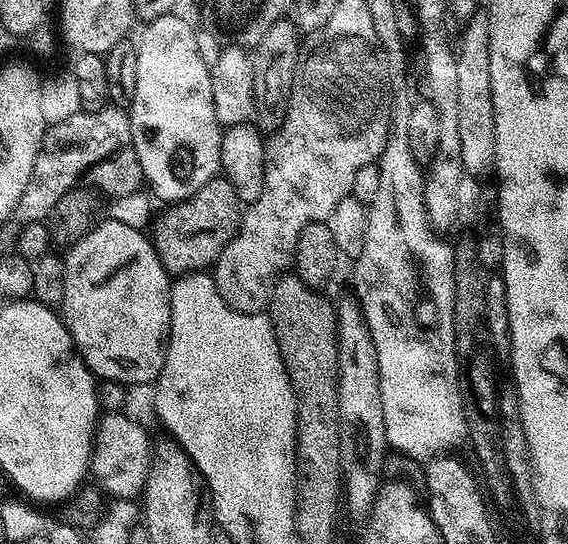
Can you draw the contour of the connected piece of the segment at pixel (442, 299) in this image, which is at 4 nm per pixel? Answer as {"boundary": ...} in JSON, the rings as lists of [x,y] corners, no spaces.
{"boundary":[[[392,61],[386,64],[386,82],[390,84],[390,135],[386,138],[386,144],[382,150],[382,156],[379,157],[377,165],[379,169],[379,188],[376,190],[375,199],[368,204],[367,210],[367,231],[364,237],[364,247],[360,252],[358,259],[353,260],[352,267],[354,267],[354,291],[353,294],[356,296],[357,301],[360,306],[362,306],[362,312],[366,318],[366,324],[368,329],[372,333],[372,345],[376,345],[376,361],[378,362],[378,372],[380,373],[380,401],[384,401],[384,425],[386,426],[386,441],[387,444],[395,452],[407,455],[410,459],[417,459],[419,461],[429,461],[435,457],[445,456],[453,447],[458,447],[461,443],[465,444],[468,439],[468,425],[464,421],[464,405],[460,401],[460,385],[458,384],[458,358],[456,357],[456,345],[454,344],[454,290],[456,289],[456,281],[454,280],[454,249],[453,246],[448,242],[445,243],[445,238],[439,237],[430,228],[430,223],[426,219],[426,210],[424,209],[424,185],[422,180],[424,178],[424,171],[420,164],[416,161],[416,157],[412,157],[412,149],[408,146],[408,120],[410,114],[412,113],[412,105],[415,100],[410,96],[410,83],[406,80],[406,71],[403,61]]]}

